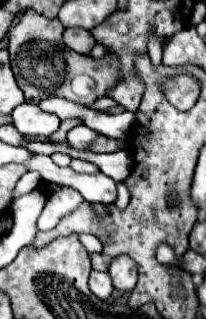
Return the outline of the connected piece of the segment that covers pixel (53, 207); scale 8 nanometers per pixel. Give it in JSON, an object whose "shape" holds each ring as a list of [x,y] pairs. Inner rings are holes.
{"shape":[[[61,187],[59,191],[55,191],[55,193],[47,199],[47,203],[45,203],[45,207],[43,207],[43,213],[41,213],[39,219],[37,219],[37,229],[39,229],[39,231],[49,231],[49,229],[53,229],[63,215],[71,213],[73,209],[77,209],[83,201],[85,201],[85,199],[83,199],[75,189],[71,189],[71,187]]]}

